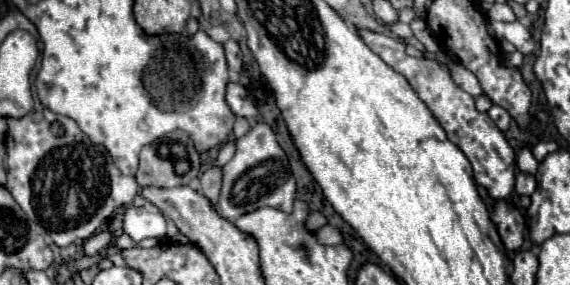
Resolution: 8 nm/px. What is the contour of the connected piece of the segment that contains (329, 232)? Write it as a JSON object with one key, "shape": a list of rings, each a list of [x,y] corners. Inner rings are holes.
{"shape":[[[332,225],[320,227],[320,229],[316,231],[316,235],[318,235],[318,241],[320,241],[320,243],[326,243],[326,245],[340,245],[340,243],[344,241],[342,233],[340,233],[336,227],[332,227]]]}

